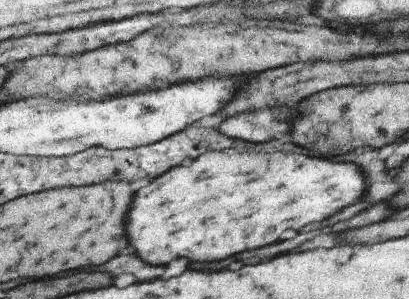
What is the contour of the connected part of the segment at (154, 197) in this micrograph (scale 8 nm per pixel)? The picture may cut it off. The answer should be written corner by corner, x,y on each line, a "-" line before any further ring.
207,152
189,166
177,166
139,188
123,218
135,256
151,266
175,258
217,262
239,252
269,246
285,230
315,224
363,193
363,176
353,164
335,164
281,152

